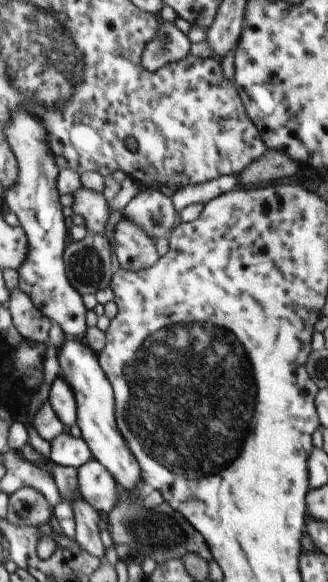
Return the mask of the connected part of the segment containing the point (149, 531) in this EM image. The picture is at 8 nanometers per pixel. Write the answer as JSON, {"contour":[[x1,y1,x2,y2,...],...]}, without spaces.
{"contour":[[141,481,137,487,129,492,121,486,117,486,120,493,116,506,106,515,104,519,109,523,109,533,115,545,119,545,122,553,128,560,135,560,139,564,145,557,151,557,156,563,167,561,169,558,182,558,185,554,198,553,209,562,213,561,213,555,203,541,201,533,197,533,182,513,175,511,167,502,161,503,155,509,143,508,143,486]]}

